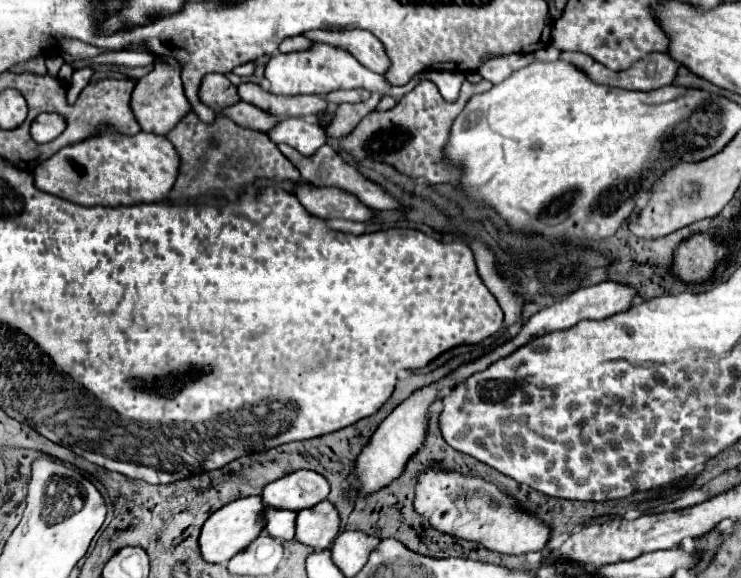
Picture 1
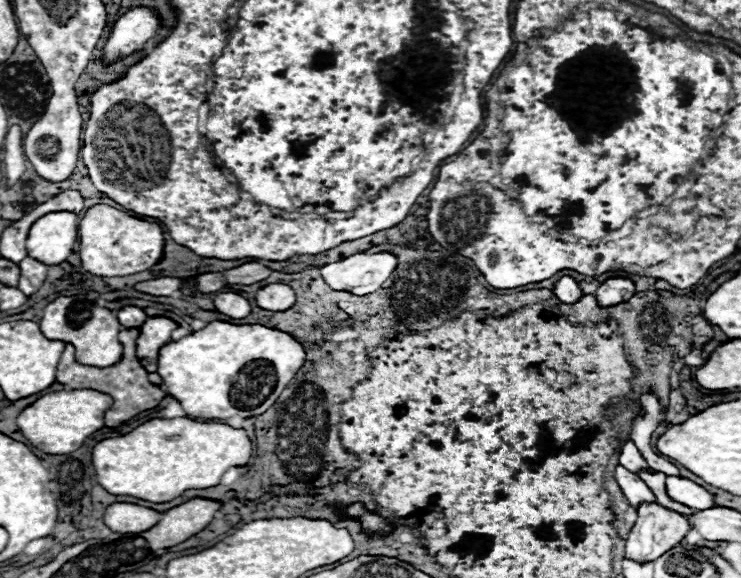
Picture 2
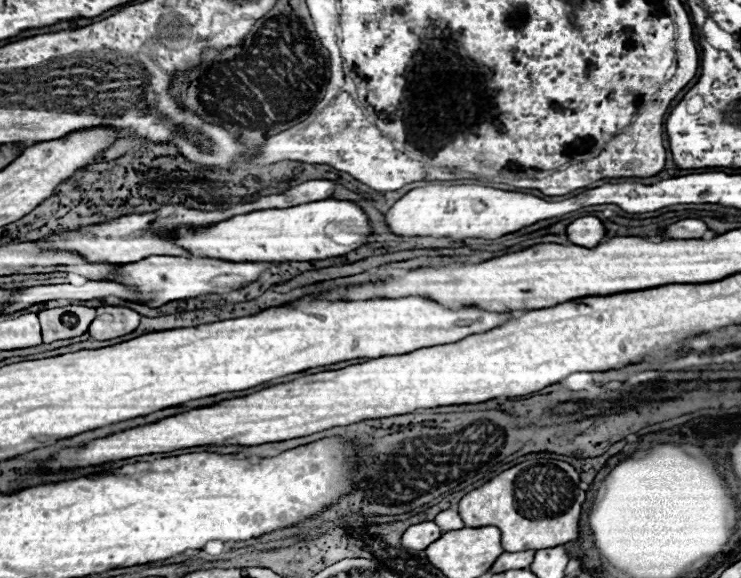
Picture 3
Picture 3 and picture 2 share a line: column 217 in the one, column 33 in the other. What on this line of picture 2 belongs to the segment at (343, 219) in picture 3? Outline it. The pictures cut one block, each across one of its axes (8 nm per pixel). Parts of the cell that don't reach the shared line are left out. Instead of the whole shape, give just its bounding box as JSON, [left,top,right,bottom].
[26,212,78,266]

